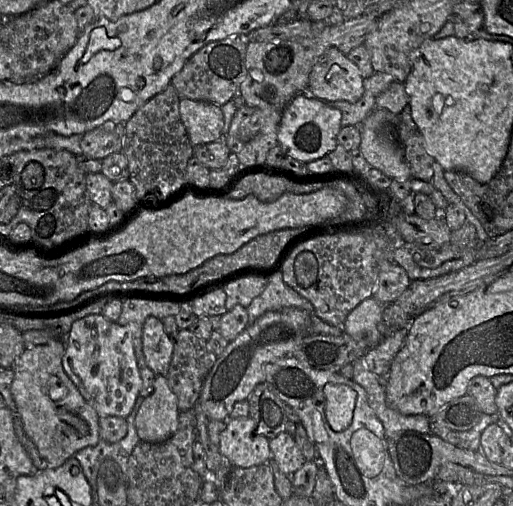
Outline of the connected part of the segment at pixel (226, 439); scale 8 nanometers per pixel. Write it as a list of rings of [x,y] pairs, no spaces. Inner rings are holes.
[[[249,416],[229,418],[220,435],[220,453],[234,468],[251,468],[271,460],[270,439],[256,433]]]

